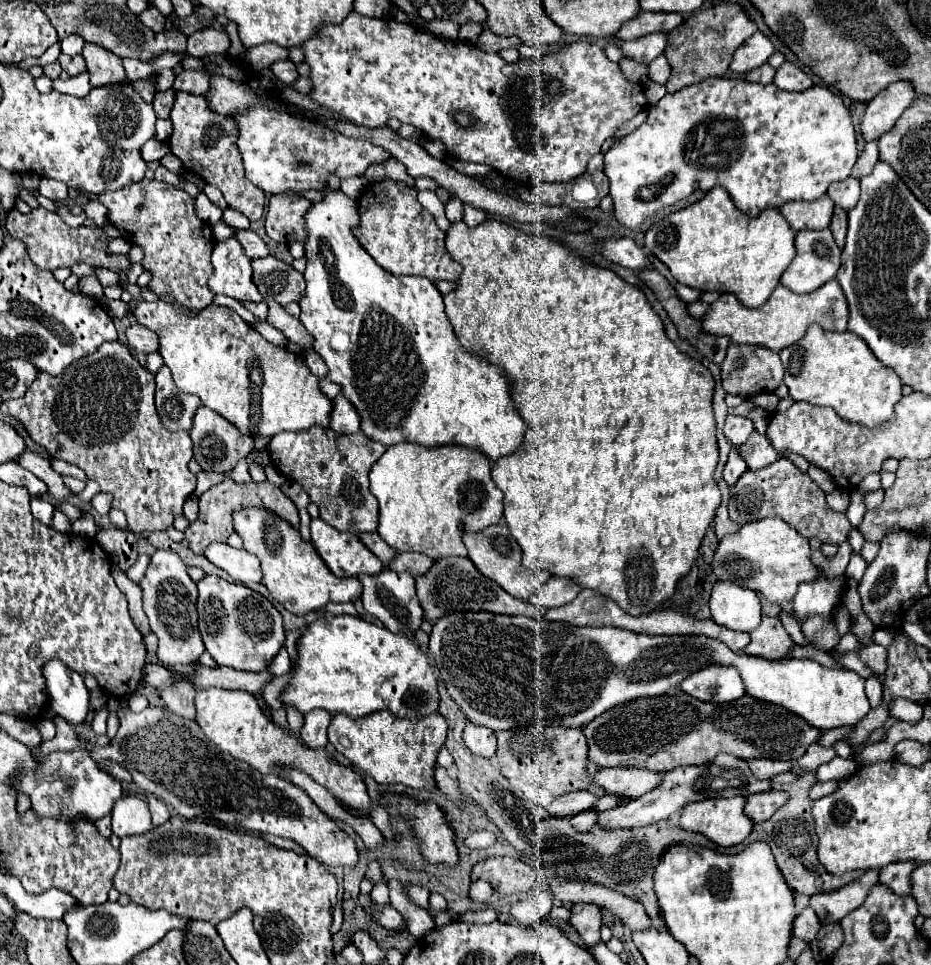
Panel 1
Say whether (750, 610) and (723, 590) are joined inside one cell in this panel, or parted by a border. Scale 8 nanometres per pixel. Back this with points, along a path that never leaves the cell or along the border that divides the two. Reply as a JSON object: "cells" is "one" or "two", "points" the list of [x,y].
{"cells":"one","points":[[734,606]]}

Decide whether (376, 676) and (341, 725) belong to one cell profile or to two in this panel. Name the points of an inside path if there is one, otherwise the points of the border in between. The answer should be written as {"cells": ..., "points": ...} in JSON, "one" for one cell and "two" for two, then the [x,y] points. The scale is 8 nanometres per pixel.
{"cells":"two","points":[[332,716],[343,713],[352,719],[358,720],[366,717],[366,715],[376,713],[376,711],[388,710],[400,719],[406,718],[412,721]]}

